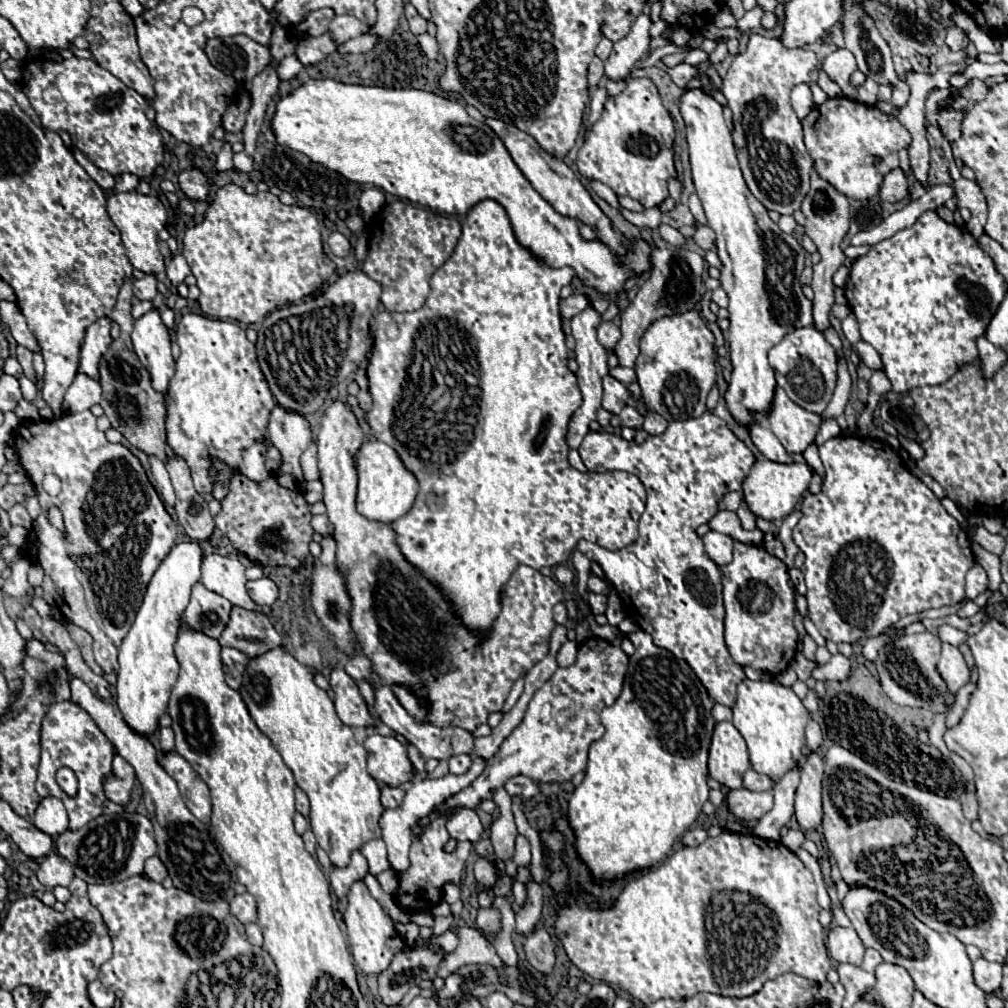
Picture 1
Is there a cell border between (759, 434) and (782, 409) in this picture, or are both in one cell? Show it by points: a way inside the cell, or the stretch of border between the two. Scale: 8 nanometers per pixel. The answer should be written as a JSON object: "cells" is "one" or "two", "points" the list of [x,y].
{"cells":"two","points":[[766,424],[771,428],[771,431],[775,434],[775,437],[779,439],[781,445],[783,445],[783,447],[785,447],[785,449],[792,456]]}

